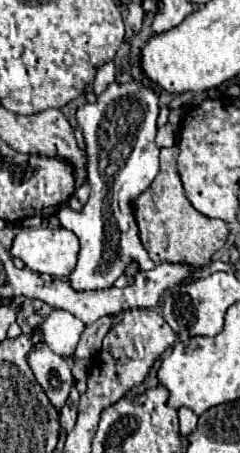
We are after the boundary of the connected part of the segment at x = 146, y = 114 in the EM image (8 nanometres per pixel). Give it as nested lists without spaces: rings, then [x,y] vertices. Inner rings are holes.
[[[111,82],[93,104],[87,102],[77,110],[77,126],[83,132],[89,158],[91,196],[81,212],[73,212],[69,206],[57,212],[61,226],[71,230],[81,242],[77,268],[69,276],[71,286],[77,290],[109,288],[131,260],[135,260],[141,270],[155,268],[155,262],[147,256],[137,236],[133,200],[145,192],[159,174],[159,146],[155,144],[157,116],[159,92],[139,82]]]

